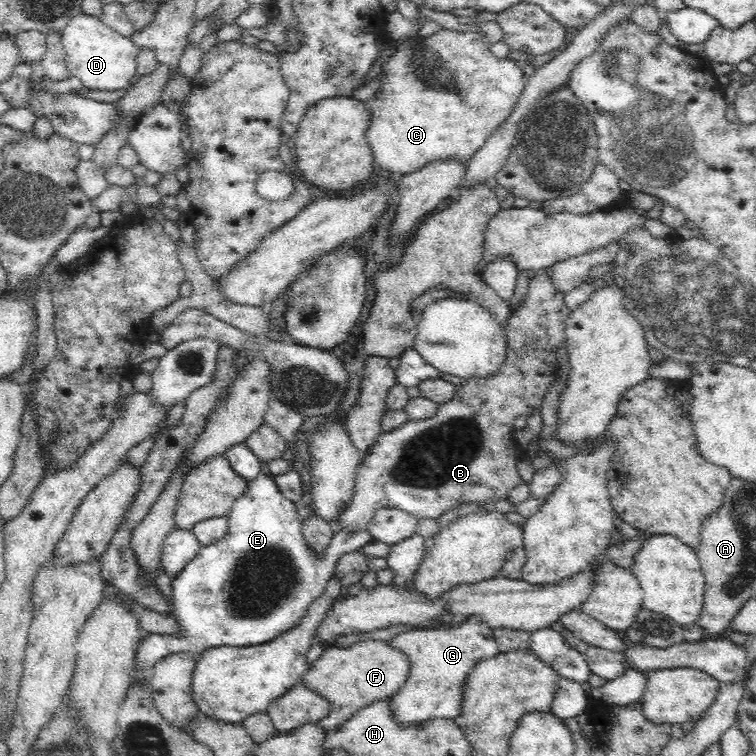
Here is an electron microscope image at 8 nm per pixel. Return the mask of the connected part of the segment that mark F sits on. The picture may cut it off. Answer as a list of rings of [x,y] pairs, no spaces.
[[[367,639],[352,646],[326,647],[322,656],[309,665],[301,682],[330,701],[329,713],[317,722],[329,733],[348,722],[358,710],[397,694],[408,678],[409,668],[409,656],[381,639]]]

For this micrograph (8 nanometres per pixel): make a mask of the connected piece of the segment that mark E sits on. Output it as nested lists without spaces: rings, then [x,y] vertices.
[[[264,474],[258,475],[259,476],[253,482],[248,483],[246,493],[234,502],[232,510],[227,516],[229,528],[226,531],[226,534],[220,538],[220,540],[202,547],[196,558],[194,558],[180,574],[176,574],[173,578],[171,586],[171,604],[173,605],[173,617],[176,619],[177,624],[179,624],[179,631],[173,635],[149,634],[144,640],[141,640],[135,656],[135,668],[137,670],[150,671],[161,658],[172,653],[184,653],[188,652],[188,650],[190,650],[190,652],[203,653],[205,650],[218,648],[218,646],[228,645],[240,648],[261,645],[265,642],[273,641],[274,638],[280,636],[280,634],[294,628],[311,608],[314,599],[322,596],[322,592],[324,592],[328,580],[334,575],[333,571],[336,568],[336,564],[338,564],[338,560],[340,560],[340,556],[353,551],[358,551],[360,548],[363,548],[363,546],[373,541],[373,537],[368,530],[347,532],[347,530],[340,529],[337,532],[334,531],[330,544],[326,546],[324,554],[322,554],[322,556],[317,556],[317,554],[311,550],[311,547],[308,546],[308,543],[306,543],[306,539],[304,539],[304,535],[302,534],[301,521],[298,517],[298,512],[296,511],[298,505],[282,497],[281,492],[278,491],[278,487],[276,487],[276,483],[274,483],[274,476]]]

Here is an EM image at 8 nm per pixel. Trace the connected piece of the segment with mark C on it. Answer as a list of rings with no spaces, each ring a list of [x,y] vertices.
[[[444,29],[440,32],[434,33],[429,37],[424,37],[424,40],[420,40],[420,37],[416,34],[413,37],[408,37],[408,40],[402,42],[398,45],[398,52],[390,57],[390,60],[384,64],[386,68],[386,78],[384,78],[384,84],[380,88],[380,92],[376,94],[374,102],[372,102],[372,112],[370,112],[370,126],[366,128],[366,141],[370,145],[370,150],[373,154],[373,164],[380,166],[383,170],[390,171],[399,177],[405,174],[412,174],[416,170],[434,162],[434,160],[439,159],[457,159],[458,162],[468,162],[477,150],[482,148],[484,142],[488,136],[492,136],[496,129],[502,126],[502,122],[510,116],[510,113],[514,110],[516,102],[518,102],[520,96],[522,96],[522,91],[525,88],[526,79],[524,78],[524,72],[516,65],[513,59],[504,58],[499,59],[488,50],[488,43],[484,42],[484,33],[478,32],[463,32],[463,31],[450,31],[449,29]]]

